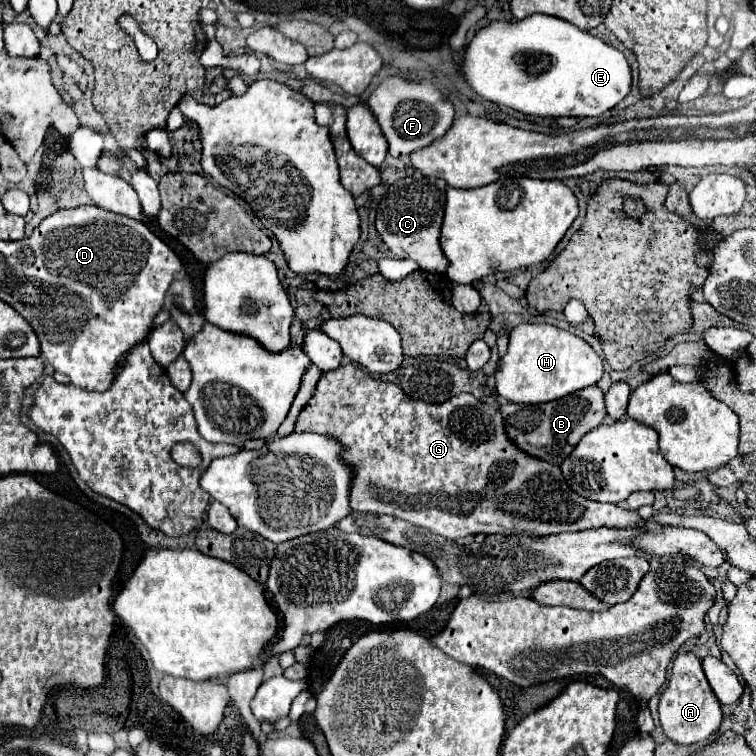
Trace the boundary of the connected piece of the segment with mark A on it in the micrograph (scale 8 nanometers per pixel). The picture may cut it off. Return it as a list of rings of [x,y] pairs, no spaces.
[[[684,652],[674,658],[670,682],[660,694],[658,718],[660,718],[664,734],[676,744],[698,744],[718,732],[720,722],[722,722],[720,702],[716,700],[706,676],[704,676],[702,660],[696,654]]]

